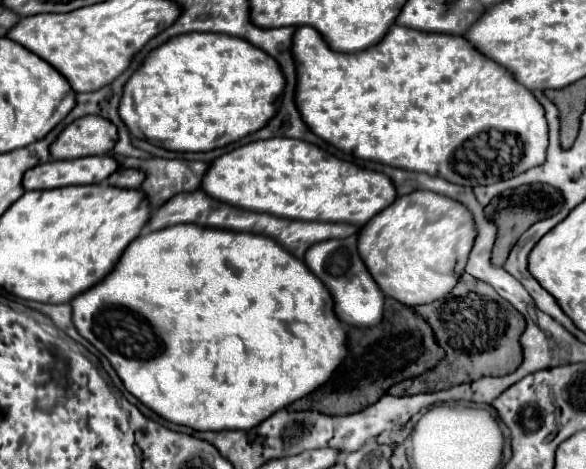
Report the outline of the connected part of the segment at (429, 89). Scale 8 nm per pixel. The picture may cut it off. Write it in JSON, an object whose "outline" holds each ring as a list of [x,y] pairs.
{"outline":[[[393,25],[381,43],[357,53],[335,53],[317,35],[313,27],[299,27],[293,33],[297,109],[301,109],[301,117],[305,117],[313,133],[339,151],[397,169],[439,175],[469,187],[511,179],[545,161],[547,121],[543,107],[529,89],[509,75],[509,71],[485,59],[459,35],[421,33]]]}

